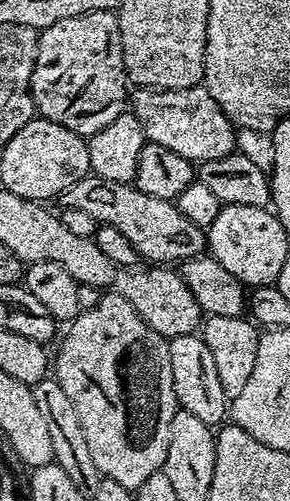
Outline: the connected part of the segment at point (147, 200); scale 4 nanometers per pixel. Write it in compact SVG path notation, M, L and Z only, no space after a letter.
M88 175L62 194L61 204L68 209L84 211L92 215L99 225L116 227L128 243L138 253L139 258L148 260L150 263L181 263L201 257L207 252L208 237L192 219L188 219L178 209L177 204L164 199L155 199L153 195L144 195L144 191L134 188L130 183L116 183L112 179L100 179L93 175Z

